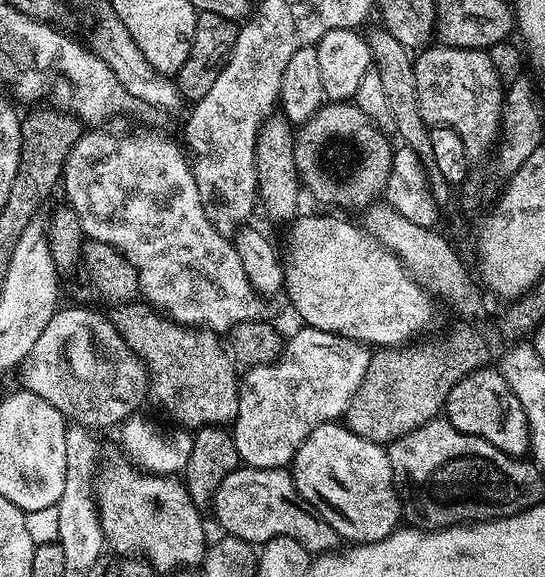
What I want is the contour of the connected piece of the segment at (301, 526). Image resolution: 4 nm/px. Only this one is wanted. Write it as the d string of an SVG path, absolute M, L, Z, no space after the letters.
M241 466L222 478L210 499L216 520L229 537L244 540L249 546L265 544L270 538L285 536L302 542L310 554L332 554L342 541L334 526L316 515L296 493L291 471L284 468L258 469Z

